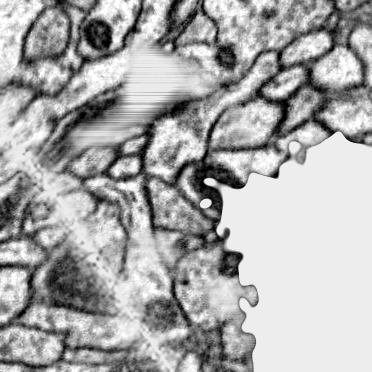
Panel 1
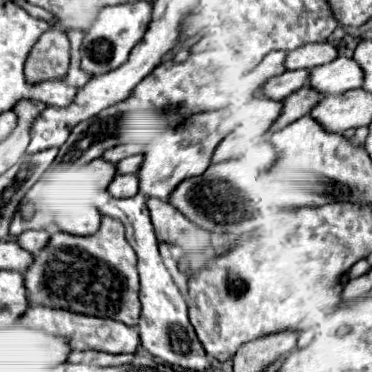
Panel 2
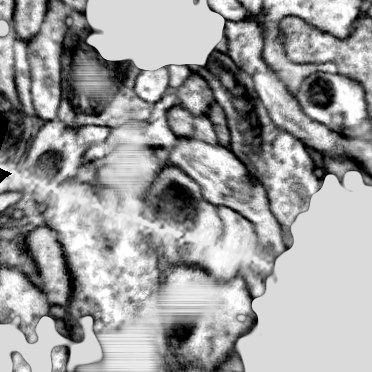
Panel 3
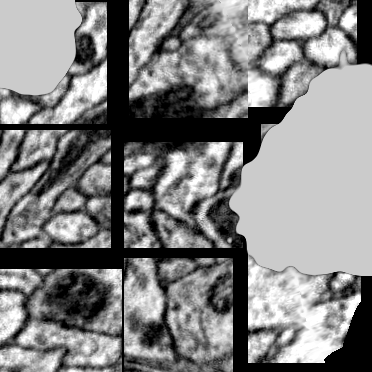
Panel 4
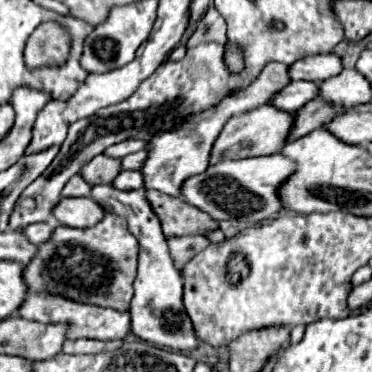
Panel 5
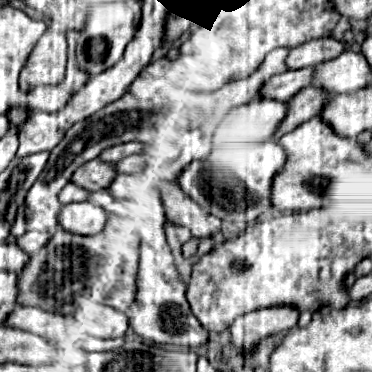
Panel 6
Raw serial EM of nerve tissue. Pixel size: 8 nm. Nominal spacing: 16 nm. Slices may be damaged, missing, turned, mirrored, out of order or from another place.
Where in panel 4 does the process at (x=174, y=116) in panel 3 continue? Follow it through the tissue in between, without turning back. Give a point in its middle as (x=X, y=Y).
(x=137, y=200)

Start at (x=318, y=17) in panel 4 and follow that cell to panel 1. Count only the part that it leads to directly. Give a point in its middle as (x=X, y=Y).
(x=311, y=46)

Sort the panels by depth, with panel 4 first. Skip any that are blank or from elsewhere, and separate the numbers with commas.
4, 5, 1, 2, 6, 3

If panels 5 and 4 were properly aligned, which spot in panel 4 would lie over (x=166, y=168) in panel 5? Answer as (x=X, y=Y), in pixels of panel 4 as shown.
(x=177, y=187)

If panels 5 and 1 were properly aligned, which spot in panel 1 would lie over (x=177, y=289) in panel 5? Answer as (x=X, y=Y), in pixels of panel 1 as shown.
(x=166, y=282)

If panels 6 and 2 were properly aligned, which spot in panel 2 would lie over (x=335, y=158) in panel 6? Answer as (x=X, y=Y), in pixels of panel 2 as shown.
(x=322, y=154)

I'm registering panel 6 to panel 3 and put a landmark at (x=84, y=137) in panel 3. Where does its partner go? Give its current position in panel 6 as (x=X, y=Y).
(x=149, y=278)

